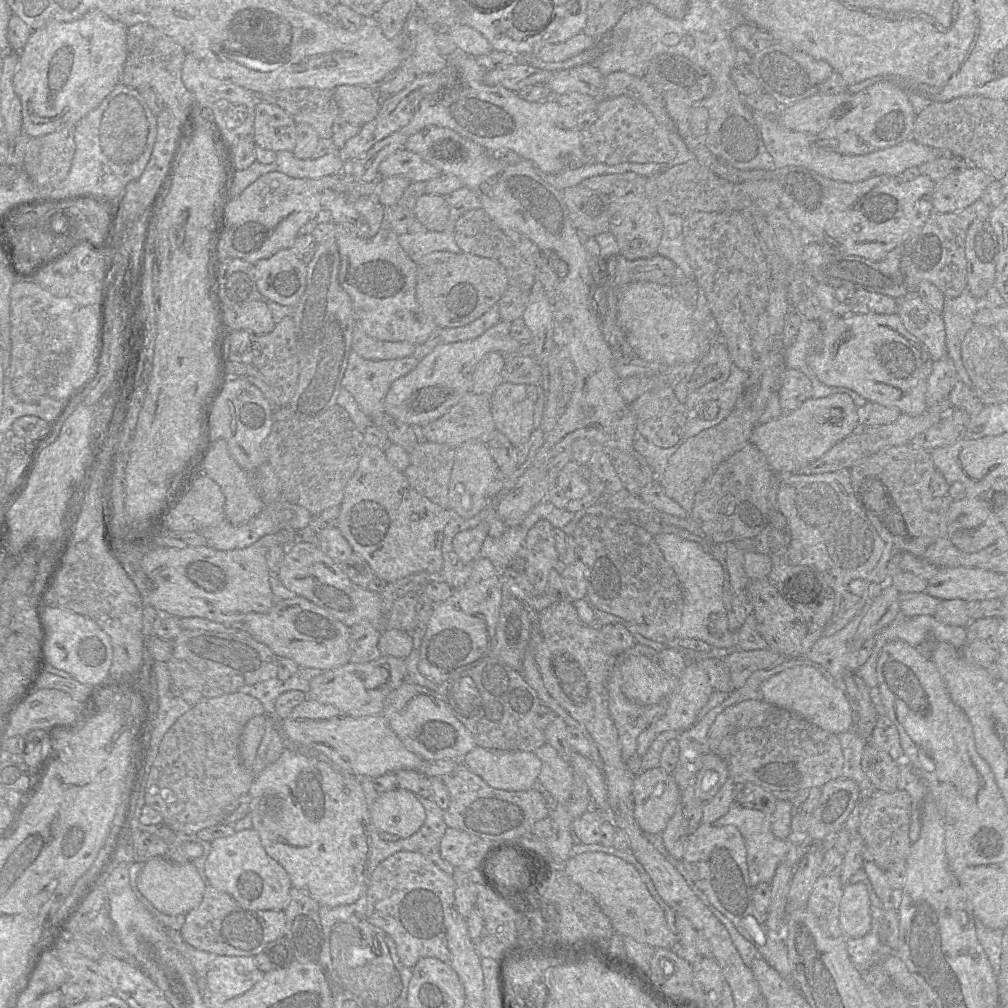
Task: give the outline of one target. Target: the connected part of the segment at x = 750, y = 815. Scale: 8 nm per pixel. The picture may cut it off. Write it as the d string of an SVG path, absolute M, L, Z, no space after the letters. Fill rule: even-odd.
M732 803L725 815L713 822L714 826L734 826L741 834L747 853L748 874L751 885L772 881L778 865L791 848L791 842L774 836L770 828L770 816L764 812Z

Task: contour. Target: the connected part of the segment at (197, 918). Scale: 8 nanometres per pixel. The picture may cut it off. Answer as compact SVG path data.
M207 884L200 905L185 915L179 930L183 940L197 950L222 956L252 956L260 953L268 943L284 937L283 911L251 910L240 906L227 893Z

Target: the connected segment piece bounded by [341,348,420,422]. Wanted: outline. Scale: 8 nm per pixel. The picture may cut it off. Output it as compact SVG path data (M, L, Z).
M352 348L348 366L342 379L342 388L356 400L360 409L371 419L379 417L384 411L383 400L391 384L411 372L420 360L413 356L391 360L368 360L359 356Z

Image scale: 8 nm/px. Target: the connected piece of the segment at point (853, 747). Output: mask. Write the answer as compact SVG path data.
M855 727L836 735L839 738L843 754L840 777L851 779L857 783L861 799L870 797L875 789L861 767L863 749L870 737L863 737L862 733L858 732Z

